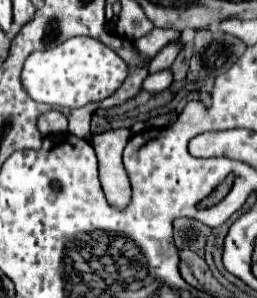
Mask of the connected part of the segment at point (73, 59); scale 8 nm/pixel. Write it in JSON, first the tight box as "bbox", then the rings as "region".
{"bbox":[23,36,127,108],"region":[[[75,36],[51,50],[33,52],[23,68],[23,86],[37,102],[81,108],[85,104],[99,102],[111,96],[123,84],[127,74],[127,62],[111,48],[89,36]]]}

